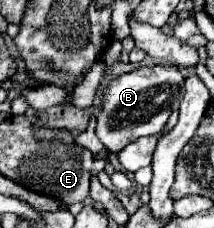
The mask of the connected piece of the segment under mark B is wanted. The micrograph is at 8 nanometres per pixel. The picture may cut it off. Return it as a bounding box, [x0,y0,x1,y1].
[95,65,185,153]

